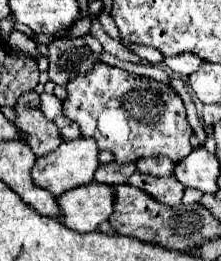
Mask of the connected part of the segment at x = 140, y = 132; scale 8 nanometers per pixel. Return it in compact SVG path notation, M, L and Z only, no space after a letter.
M98 62L88 76L74 76L74 80L68 80L66 92L68 96L66 100L62 100L64 116L68 116L80 126L82 138L94 138L98 144L98 150L112 152L114 162L118 164L128 164L128 162L136 162L138 158L160 156L160 154L168 156L174 162L180 162L184 156L192 152L192 146L190 146L192 128L186 118L184 102L174 88L164 86L162 82L156 82L144 76L134 76L134 74L128 74L126 70Z

